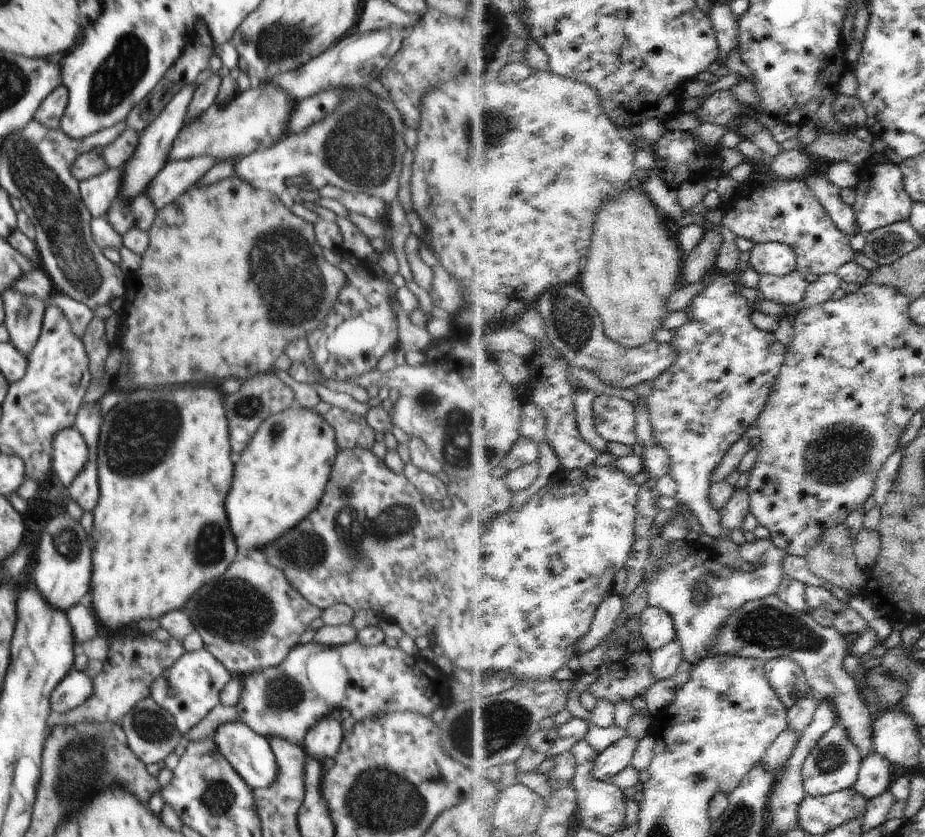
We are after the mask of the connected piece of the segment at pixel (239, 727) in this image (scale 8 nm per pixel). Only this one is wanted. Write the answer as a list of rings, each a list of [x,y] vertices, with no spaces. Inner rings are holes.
[[[242,721],[226,722],[216,728],[213,734],[213,741],[220,754],[232,765],[232,768],[254,788],[268,788],[274,784],[278,776],[278,763],[274,756],[272,747],[268,744],[267,738],[254,732]]]

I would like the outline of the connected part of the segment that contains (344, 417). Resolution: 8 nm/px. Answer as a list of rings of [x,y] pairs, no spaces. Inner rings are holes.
[[[332,406],[323,417],[334,428],[339,448],[364,448],[364,450],[372,448],[375,430],[368,425],[365,417]]]

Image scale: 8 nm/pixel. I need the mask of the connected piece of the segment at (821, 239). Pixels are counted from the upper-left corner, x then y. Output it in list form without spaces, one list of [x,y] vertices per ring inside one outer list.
[[[776,179],[772,187],[747,189],[743,184],[738,192],[736,202],[730,204],[730,212],[725,214],[722,227],[732,230],[738,237],[754,240],[756,243],[770,243],[777,241],[789,245],[799,257],[799,272],[805,276],[812,272],[819,277],[829,273],[838,273],[844,266],[855,260],[856,254],[852,248],[854,235],[845,234],[832,219],[824,204],[818,199],[816,192],[807,184],[806,180]]]

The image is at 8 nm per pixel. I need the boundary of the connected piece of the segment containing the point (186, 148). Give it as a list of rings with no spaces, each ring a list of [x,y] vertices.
[[[266,82],[253,83],[250,89],[240,92],[228,104],[214,103],[190,124],[185,122],[182,130],[178,132],[178,138],[174,140],[168,161],[186,160],[202,155],[220,160],[240,159],[250,153],[266,150],[284,136],[288,120],[292,118],[292,106],[296,106],[296,100],[278,90],[278,86]]]

